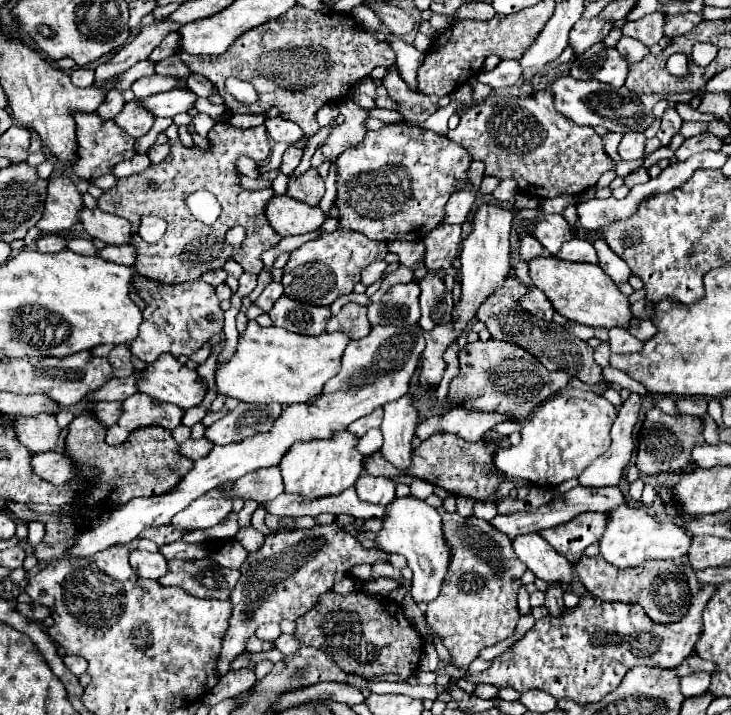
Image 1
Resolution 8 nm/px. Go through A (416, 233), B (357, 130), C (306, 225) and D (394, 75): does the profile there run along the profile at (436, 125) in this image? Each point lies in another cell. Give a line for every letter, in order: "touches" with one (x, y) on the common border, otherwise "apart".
A: touches (427, 129)
B: apart
C: apart
D: touches (425, 120)

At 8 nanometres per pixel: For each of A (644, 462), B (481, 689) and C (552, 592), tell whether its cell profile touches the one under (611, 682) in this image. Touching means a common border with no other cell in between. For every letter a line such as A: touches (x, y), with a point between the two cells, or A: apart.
A: apart
B: touches (487, 683)
C: touches (558, 614)

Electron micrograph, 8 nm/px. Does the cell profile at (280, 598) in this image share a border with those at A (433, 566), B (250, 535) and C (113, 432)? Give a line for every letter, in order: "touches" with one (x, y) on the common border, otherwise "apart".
A: touches (362, 545)
B: touches (259, 547)
C: apart

